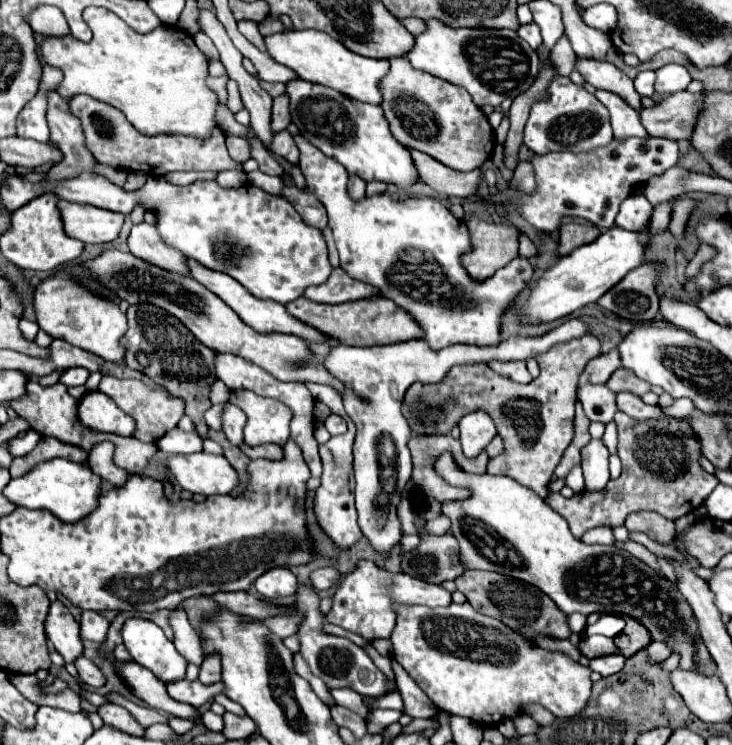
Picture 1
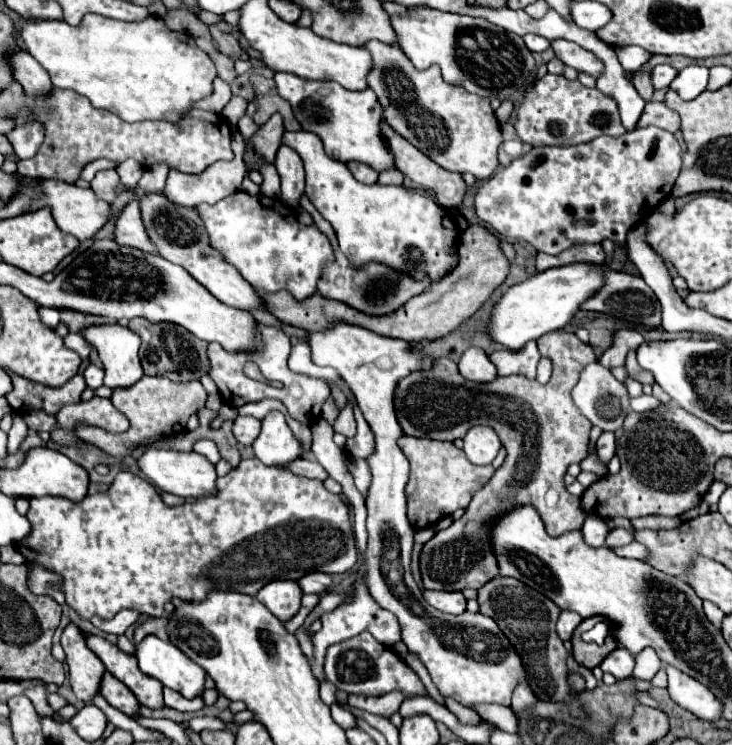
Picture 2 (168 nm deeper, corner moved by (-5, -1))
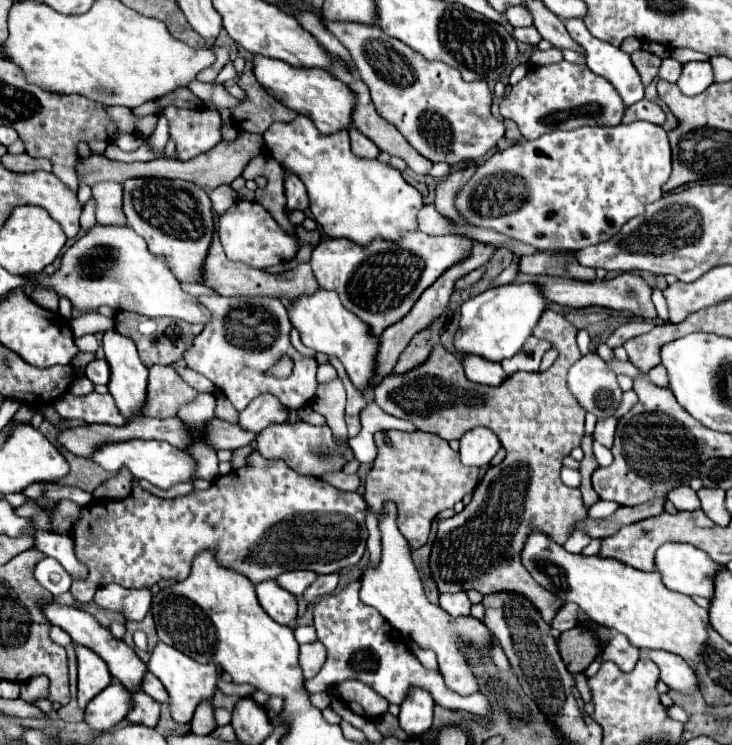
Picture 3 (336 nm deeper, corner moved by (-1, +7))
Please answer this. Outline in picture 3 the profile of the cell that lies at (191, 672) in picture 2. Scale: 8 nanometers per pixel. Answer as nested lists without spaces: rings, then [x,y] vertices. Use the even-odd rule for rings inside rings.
[[[157,643],[157,647],[151,651],[151,659],[149,659],[149,671],[161,679],[163,687],[169,693],[169,707],[171,707],[171,717],[177,725],[189,725],[193,719],[193,713],[197,709],[197,705],[201,705],[203,701],[211,701],[217,689],[217,669],[213,663],[197,663],[191,657],[179,653],[177,649],[165,645],[165,643]]]

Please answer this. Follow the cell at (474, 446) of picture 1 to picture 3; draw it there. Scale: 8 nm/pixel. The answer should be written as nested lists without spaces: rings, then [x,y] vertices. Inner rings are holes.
[[[475,427],[461,437],[461,461],[467,467],[487,467],[501,449],[497,435],[487,427]]]

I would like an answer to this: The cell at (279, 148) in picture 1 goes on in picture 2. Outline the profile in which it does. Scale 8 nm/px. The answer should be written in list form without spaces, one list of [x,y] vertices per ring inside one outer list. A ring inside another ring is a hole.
[[[281,145],[275,157],[275,167],[281,177],[281,201],[289,207],[299,205],[299,197],[305,189],[305,171],[301,165],[301,157],[287,145]]]

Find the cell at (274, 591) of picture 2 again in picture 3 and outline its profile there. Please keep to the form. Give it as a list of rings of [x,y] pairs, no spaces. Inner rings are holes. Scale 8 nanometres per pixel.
[[[265,581],[255,585],[257,597],[265,613],[275,619],[281,625],[291,625],[291,621],[297,619],[297,599],[291,593],[285,593],[285,589],[277,587],[275,581]]]

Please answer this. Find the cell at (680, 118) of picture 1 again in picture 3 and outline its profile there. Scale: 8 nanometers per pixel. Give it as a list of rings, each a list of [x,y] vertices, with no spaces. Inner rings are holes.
[[[641,99],[639,103],[627,107],[625,117],[623,117],[623,123],[633,123],[635,119],[639,119],[639,121],[649,121],[649,123],[655,123],[655,125],[663,125],[665,113],[663,113],[661,107],[655,105],[653,101]]]

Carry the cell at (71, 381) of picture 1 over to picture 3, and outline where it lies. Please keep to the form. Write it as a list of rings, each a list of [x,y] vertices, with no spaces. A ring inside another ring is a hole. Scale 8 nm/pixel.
[[[95,359],[87,365],[85,375],[93,381],[93,383],[101,383],[107,385],[109,383],[109,363],[105,359]]]

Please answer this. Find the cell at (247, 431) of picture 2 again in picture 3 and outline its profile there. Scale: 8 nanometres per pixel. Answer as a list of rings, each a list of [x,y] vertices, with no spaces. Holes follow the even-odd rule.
[[[271,393],[255,397],[249,403],[249,407],[243,413],[239,413],[239,425],[253,433],[259,433],[273,423],[285,423],[287,419],[289,407],[281,405],[281,401],[277,401],[277,397],[273,397]]]

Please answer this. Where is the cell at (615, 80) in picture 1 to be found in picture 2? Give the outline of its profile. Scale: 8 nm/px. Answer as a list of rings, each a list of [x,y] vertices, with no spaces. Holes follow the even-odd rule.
[[[557,39],[551,43],[555,49],[555,55],[569,67],[577,69],[579,73],[587,73],[591,77],[599,77],[603,73],[603,63],[595,53],[589,53],[587,49],[581,49],[579,45],[573,45],[571,41]]]

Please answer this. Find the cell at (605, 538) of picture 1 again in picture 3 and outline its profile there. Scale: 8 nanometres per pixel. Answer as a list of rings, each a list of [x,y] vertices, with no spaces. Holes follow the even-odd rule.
[[[573,531],[571,533],[571,537],[567,539],[567,543],[565,543],[565,549],[569,551],[569,553],[581,553],[587,545],[589,545],[589,537],[583,533],[583,531]]]

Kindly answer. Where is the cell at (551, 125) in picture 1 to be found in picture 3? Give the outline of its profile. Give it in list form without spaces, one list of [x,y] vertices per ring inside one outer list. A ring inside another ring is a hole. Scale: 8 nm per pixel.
[[[567,61],[553,65],[531,65],[527,75],[501,99],[499,113],[517,123],[525,139],[537,139],[555,129],[577,129],[583,125],[617,125],[623,119],[625,103],[615,87],[597,77],[587,65],[573,65]]]

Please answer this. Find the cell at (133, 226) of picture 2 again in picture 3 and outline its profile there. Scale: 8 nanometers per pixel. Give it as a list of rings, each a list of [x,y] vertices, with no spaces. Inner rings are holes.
[[[101,181],[91,187],[93,195],[91,199],[95,201],[95,213],[97,213],[97,223],[99,225],[123,225],[125,215],[123,215],[123,187],[119,183],[111,181]]]

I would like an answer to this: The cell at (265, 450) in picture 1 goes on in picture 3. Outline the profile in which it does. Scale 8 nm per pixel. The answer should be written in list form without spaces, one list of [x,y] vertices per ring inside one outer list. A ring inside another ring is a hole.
[[[327,473],[323,481],[331,483],[333,487],[341,491],[357,491],[359,489],[359,475],[347,475],[347,473]]]

